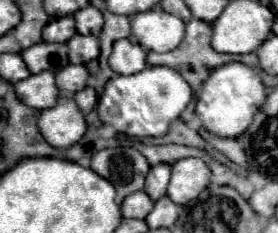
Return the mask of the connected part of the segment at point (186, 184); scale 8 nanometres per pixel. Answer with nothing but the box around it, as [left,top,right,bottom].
[168,158,210,204]

